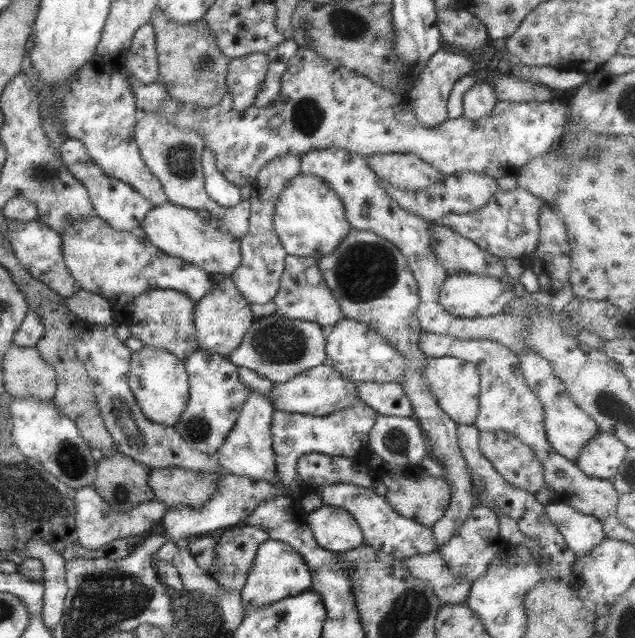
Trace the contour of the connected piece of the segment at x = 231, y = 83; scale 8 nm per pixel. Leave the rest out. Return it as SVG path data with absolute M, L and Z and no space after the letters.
M251 53L231 58L227 70L227 89L232 98L233 109L244 111L253 105L256 94L266 79L267 56L263 53Z

